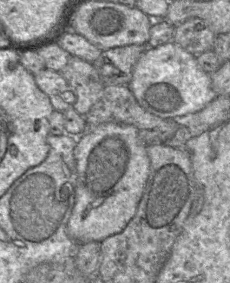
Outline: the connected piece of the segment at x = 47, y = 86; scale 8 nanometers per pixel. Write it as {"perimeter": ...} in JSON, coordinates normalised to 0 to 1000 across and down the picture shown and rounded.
{"perimeter":[[[196,240],[148,261],[148,279],[161,304],[213,343],[235,389],[287,392],[317,378],[330,336],[257,254]]]}

